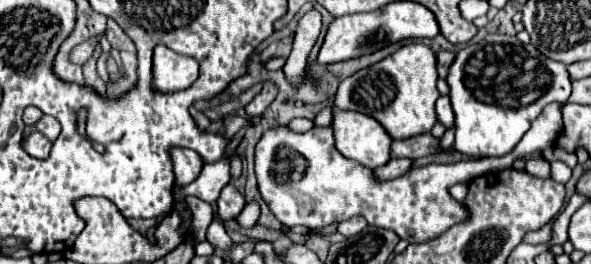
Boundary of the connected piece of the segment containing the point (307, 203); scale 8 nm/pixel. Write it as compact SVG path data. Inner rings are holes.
M551 103L535 119L523 141L507 157L469 159L451 165L431 163L427 167L411 169L405 175L391 181L377 181L373 171L339 155L333 143L331 127L313 127L307 133L291 133L287 127L271 129L263 135L255 149L255 173L263 201L271 213L285 227L303 225L309 229L321 229L331 223L341 223L355 215L363 215L369 225L393 229L401 239L409 243L423 243L439 233L445 233L451 225L467 219L467 209L449 195L449 187L455 183L471 181L473 177L489 171L501 171L513 165L523 155L535 155L555 143L563 129L561 105Z

